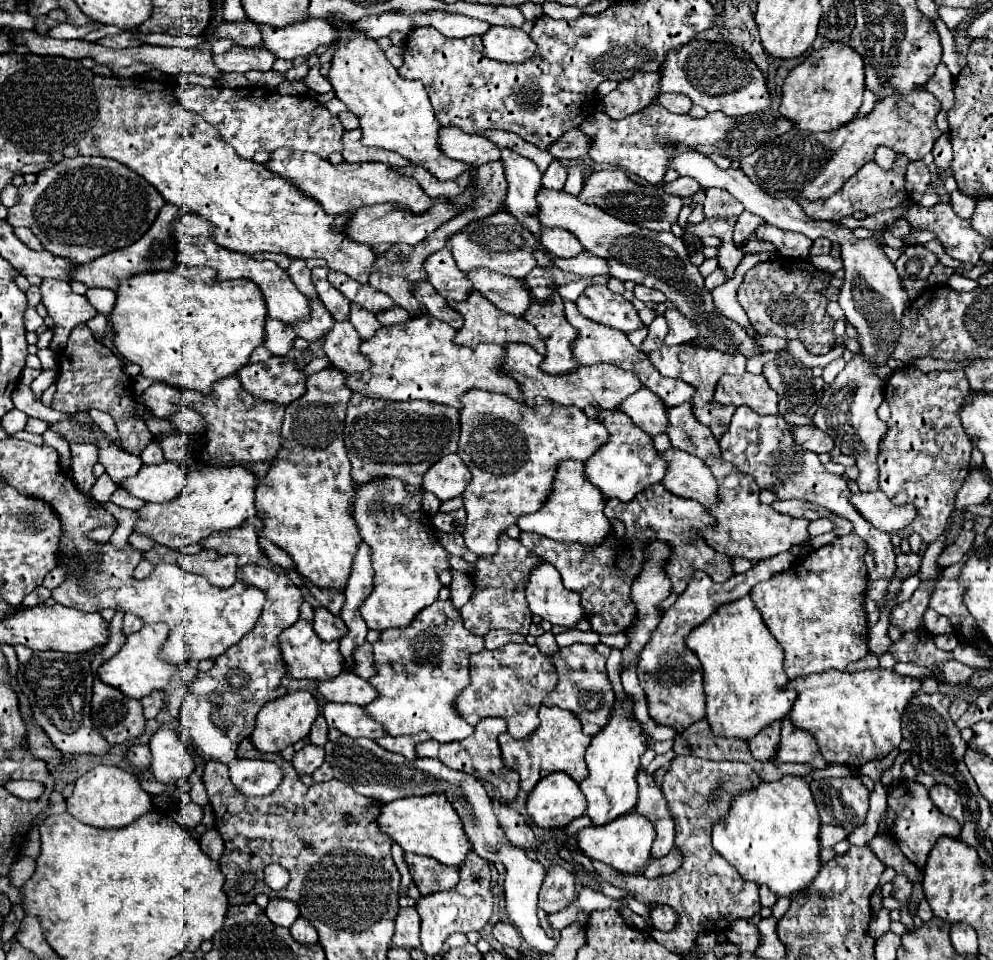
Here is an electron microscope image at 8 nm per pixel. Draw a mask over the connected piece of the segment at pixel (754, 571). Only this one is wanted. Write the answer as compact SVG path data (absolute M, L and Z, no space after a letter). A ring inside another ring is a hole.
M780 553L776 557L770 557L770 559L756 563L744 575L732 575L726 583L714 583L708 577L708 573L704 573L704 571L694 573L686 591L678 597L678 601L670 609L666 609L658 629L652 633L648 645L642 649L642 653L638 657L638 679L640 679L640 685L646 693L650 717L656 723L672 725L682 733L686 727L690 727L692 723L702 721L706 717L706 695L702 689L702 673L698 671L700 661L686 647L688 633L692 629L696 629L698 625L702 625L720 605L730 603L730 601L738 601L740 597L746 597L756 583L768 581L770 577L784 573L784 569L790 569L792 563L794 563L792 553ZM680 663L692 671L690 673L674 671L674 667L680 667Z

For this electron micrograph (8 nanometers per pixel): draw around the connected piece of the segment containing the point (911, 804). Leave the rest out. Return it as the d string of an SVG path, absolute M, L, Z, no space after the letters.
M902 781L902 783L894 785L892 791L888 793L886 829L898 839L896 843L900 847L900 851L918 867L924 867L926 857L938 837L942 837L942 835L958 837L958 833L960 833L960 825L956 821L952 821L952 817L944 817L944 813L940 813L940 809L936 809L932 799L928 797L928 789L916 781Z

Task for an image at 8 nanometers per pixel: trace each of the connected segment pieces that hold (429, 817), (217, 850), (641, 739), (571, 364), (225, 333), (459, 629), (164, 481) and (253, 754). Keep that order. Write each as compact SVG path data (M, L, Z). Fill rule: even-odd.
M444 793L404 797L400 801L392 801L380 811L378 823L380 829L404 851L434 857L444 865L462 865L468 853L474 851L468 835L464 833L464 825L460 825L460 817L456 817L456 811L452 809L452 805L448 805Z
M208 829L208 831L204 831L204 833L200 835L200 847L202 847L202 851L204 851L210 859L218 861L218 859L222 857L222 851L224 851L222 837L220 837L218 829Z
M624 693L624 699L614 701L614 711L606 727L592 737L592 743L586 749L586 765L590 775L580 783L580 789L588 801L586 815L594 825L606 825L616 817L634 811L638 801L636 771L640 769L640 757L648 749L648 741L650 735L644 733L640 721L634 717L634 697Z
M552 285L554 293L546 297L544 303L534 303L524 313L524 319L532 323L546 341L546 357L542 369L550 375L572 373L580 367L580 363L572 357L572 341L576 341L578 333L564 317L562 297L556 293L556 285Z
M180 265L180 269L168 273L140 273L124 281L116 289L116 295L116 307L110 315L116 333L114 345L126 361L140 367L144 377L160 383L208 395L216 381L230 377L248 365L252 351L264 345L266 339L268 309L260 287L246 279L218 279L214 269Z
M438 599L428 609L422 609L420 615L412 619L412 625L406 625L406 629L384 629L384 633L380 633L380 639L374 643L374 665L378 673L370 679L380 695L376 701L372 701L372 705L366 707L366 713L380 721L394 737L414 735L422 731L440 743L452 743L470 737L474 733L474 727L456 713L456 697L462 693L462 689L468 687L470 655L480 651L484 651L482 637L476 637L464 629L464 619L450 599Z
M174 461L162 465L144 465L138 475L124 481L124 489L134 497L150 503L166 503L176 499L186 485L186 473Z
M244 739L244 741L238 745L238 755L244 757L244 759L258 759L258 757L264 755L264 753L260 753L260 751L252 745L250 739Z

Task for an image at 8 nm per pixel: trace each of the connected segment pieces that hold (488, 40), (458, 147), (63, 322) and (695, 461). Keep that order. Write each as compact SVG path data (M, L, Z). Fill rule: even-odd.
M492 27L482 43L484 57L500 63L524 63L536 51L536 43L518 27Z
M456 127L440 129L440 147L446 157L480 167L500 159L500 149L482 135L468 135Z
M44 279L40 285L40 291L42 291L42 303L48 309L48 315L54 319L54 334L50 349L57 354L64 349L70 331L76 325L96 317L98 311L84 295L76 295L70 289L68 281Z
M670 447L662 453L668 461L668 471L662 485L678 497L700 501L704 507L712 507L718 501L718 481L710 467L692 453Z

